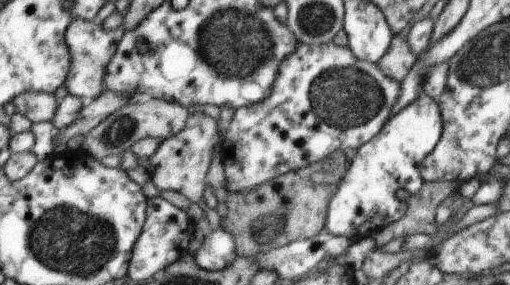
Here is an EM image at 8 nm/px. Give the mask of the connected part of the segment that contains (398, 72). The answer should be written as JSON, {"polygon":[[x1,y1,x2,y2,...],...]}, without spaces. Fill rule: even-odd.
{"polygon":[[398,33,393,34,389,50,385,52,385,56,377,64,389,78,402,82,413,68,416,58,417,56,409,48,407,38]]}

